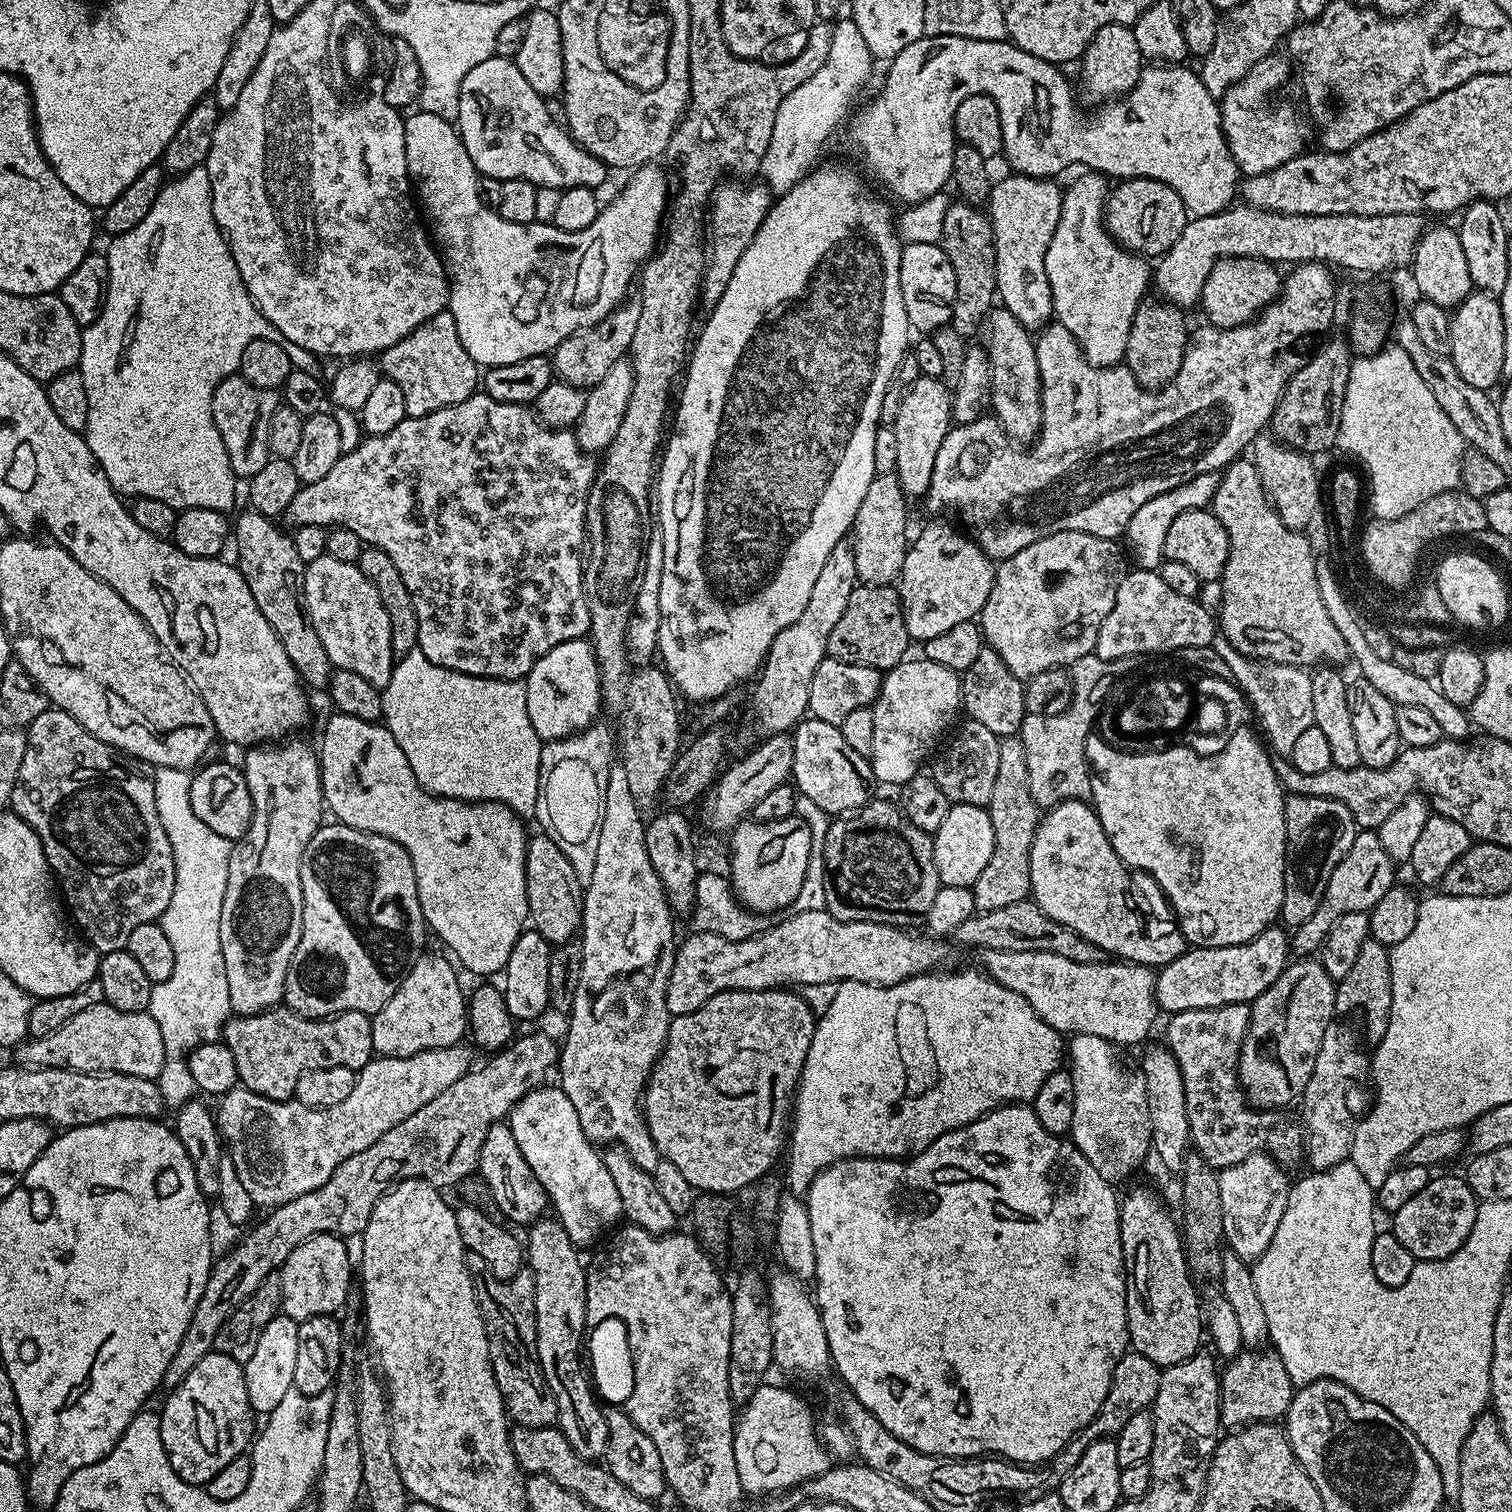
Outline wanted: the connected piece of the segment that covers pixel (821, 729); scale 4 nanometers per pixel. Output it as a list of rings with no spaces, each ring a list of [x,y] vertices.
[[[805,718],[795,729],[796,762],[794,761],[794,784],[811,801],[816,802],[829,814],[852,812],[868,800],[874,785],[873,770],[869,757],[854,750],[841,729],[815,718]]]

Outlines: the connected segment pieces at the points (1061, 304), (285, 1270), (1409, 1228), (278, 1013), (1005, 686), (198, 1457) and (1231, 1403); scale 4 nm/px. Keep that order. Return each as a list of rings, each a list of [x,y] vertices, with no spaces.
[[[1088,170],[1083,174],[1085,176],[1078,177],[1063,193],[1061,217],[1058,218],[1057,229],[1054,230],[1054,236],[1050,239],[1050,244],[1045,254],[1046,276],[1049,278],[1050,290],[1053,292],[1053,313],[1055,319],[1062,326],[1066,326],[1066,328],[1072,332],[1073,336],[1077,338],[1080,345],[1083,347],[1087,363],[1095,366],[1111,366],[1117,365],[1123,359],[1124,352],[1128,348],[1128,335],[1130,334],[1130,326],[1132,325],[1132,321],[1130,321],[1129,317],[1132,315],[1132,309],[1139,308],[1142,301],[1145,299],[1144,291],[1148,288],[1148,282],[1150,286],[1150,266],[1148,270],[1149,261],[1145,259],[1145,257],[1117,243],[1112,233],[1109,232],[1106,227],[1106,201],[1110,193],[1110,184],[1107,184],[1107,182],[1109,183],[1109,181],[1099,172]]]
[[[323,1232],[317,1236],[311,1236],[306,1242],[302,1242],[286,1258],[286,1262],[278,1269],[282,1282],[282,1302],[280,1303],[283,1315],[297,1322],[315,1316],[330,1316],[339,1313],[339,1308],[348,1300],[348,1287],[354,1284],[354,1260],[348,1257],[348,1248],[341,1237]]]
[[[1433,1175],[1426,1187],[1418,1190],[1418,1194],[1414,1194],[1414,1198],[1410,1198],[1402,1210],[1394,1213],[1390,1231],[1417,1261],[1441,1260],[1457,1252],[1466,1242],[1474,1226],[1477,1203],[1472,1187],[1463,1175]]]
[[[280,1006],[260,1013],[264,1020],[284,1020],[284,1032],[260,1036],[260,1044],[240,1044],[239,1083],[271,1100],[295,1097],[298,1078],[310,1070],[342,1066],[359,1070],[373,1059],[372,1021],[366,1012],[342,1012],[331,1018],[309,1018]]]
[[[986,646],[978,654],[978,662],[974,662],[974,666],[970,666],[962,674],[960,695],[963,711],[968,711],[967,715],[971,719],[982,722],[986,730],[990,730],[998,737],[1015,737],[1026,715],[1025,687],[1025,681],[1008,669],[1006,662],[1002,662],[1002,658],[993,648]]]
[[[210,1351],[206,1354],[206,1358],[202,1358],[202,1362],[198,1362],[198,1366],[194,1366],[194,1370],[190,1370],[190,1374],[186,1374],[186,1378],[182,1378],[182,1382],[177,1388],[171,1389],[167,1393],[168,1401],[165,1402],[164,1408],[159,1409],[160,1414],[160,1437],[162,1438],[162,1446],[166,1450],[166,1454],[170,1458],[170,1466],[174,1466],[176,1473],[182,1477],[188,1484],[197,1486],[207,1485],[210,1478],[214,1478],[214,1474],[218,1474],[218,1470],[222,1470],[222,1466],[230,1463],[235,1456],[245,1455],[246,1449],[249,1447],[250,1441],[253,1439],[254,1430],[252,1432],[252,1419],[254,1413],[250,1406],[250,1398],[246,1394],[246,1378],[244,1377],[244,1365],[240,1364],[234,1358],[230,1358],[226,1354],[218,1351]]]
[[[1244,1350],[1231,1357],[1220,1372],[1220,1423],[1224,1426],[1246,1426],[1251,1422],[1276,1422],[1287,1413],[1294,1385],[1286,1366],[1275,1351]]]

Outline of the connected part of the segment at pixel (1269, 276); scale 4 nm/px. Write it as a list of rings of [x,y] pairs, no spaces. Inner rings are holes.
[[[1226,256],[1216,261],[1198,301],[1199,307],[1204,307],[1204,312],[1208,315],[1207,323],[1216,325],[1217,328],[1232,328],[1252,320],[1278,294],[1276,270],[1278,268],[1275,263],[1258,257]]]

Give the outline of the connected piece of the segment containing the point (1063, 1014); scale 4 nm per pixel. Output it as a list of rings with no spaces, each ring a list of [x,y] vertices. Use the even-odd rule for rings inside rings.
[[[989,951],[987,975],[1017,992],[1034,1011],[1061,1034],[1082,1032],[1086,1038],[1101,1036],[1118,1044],[1140,1044],[1158,1015],[1156,979],[1147,964],[1105,962],[1079,964],[1053,952]]]

